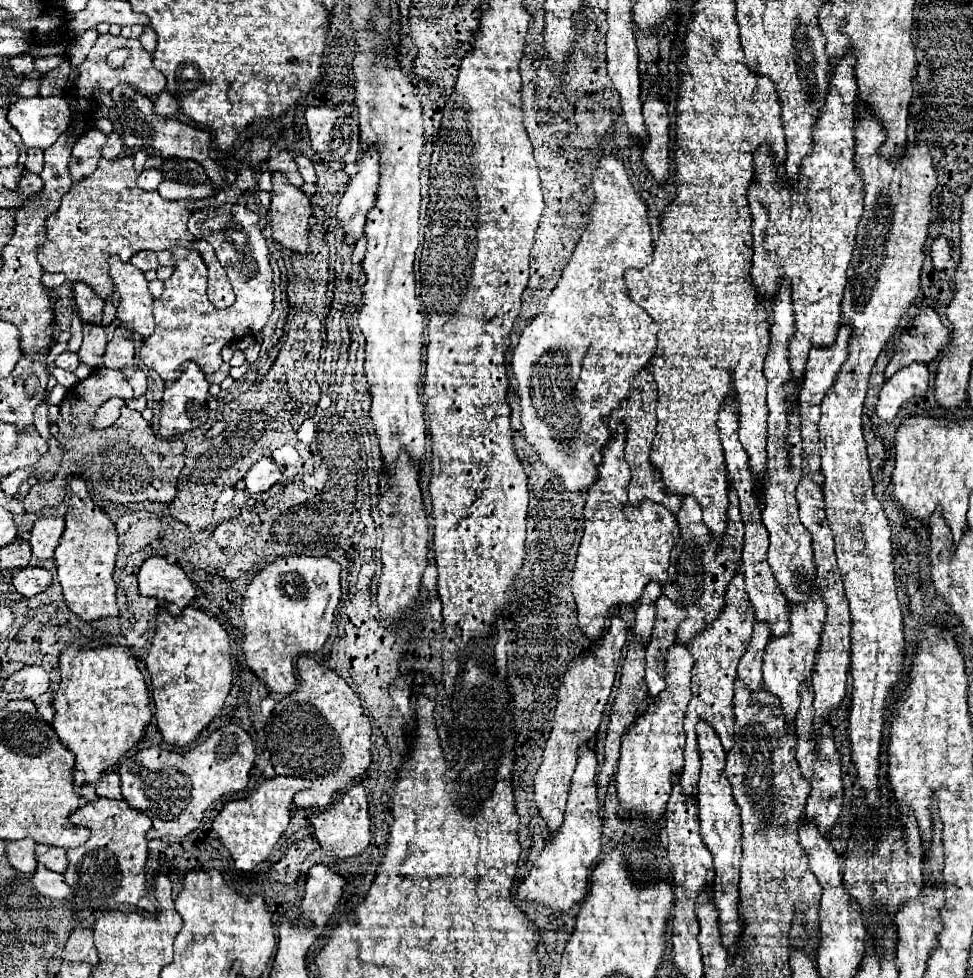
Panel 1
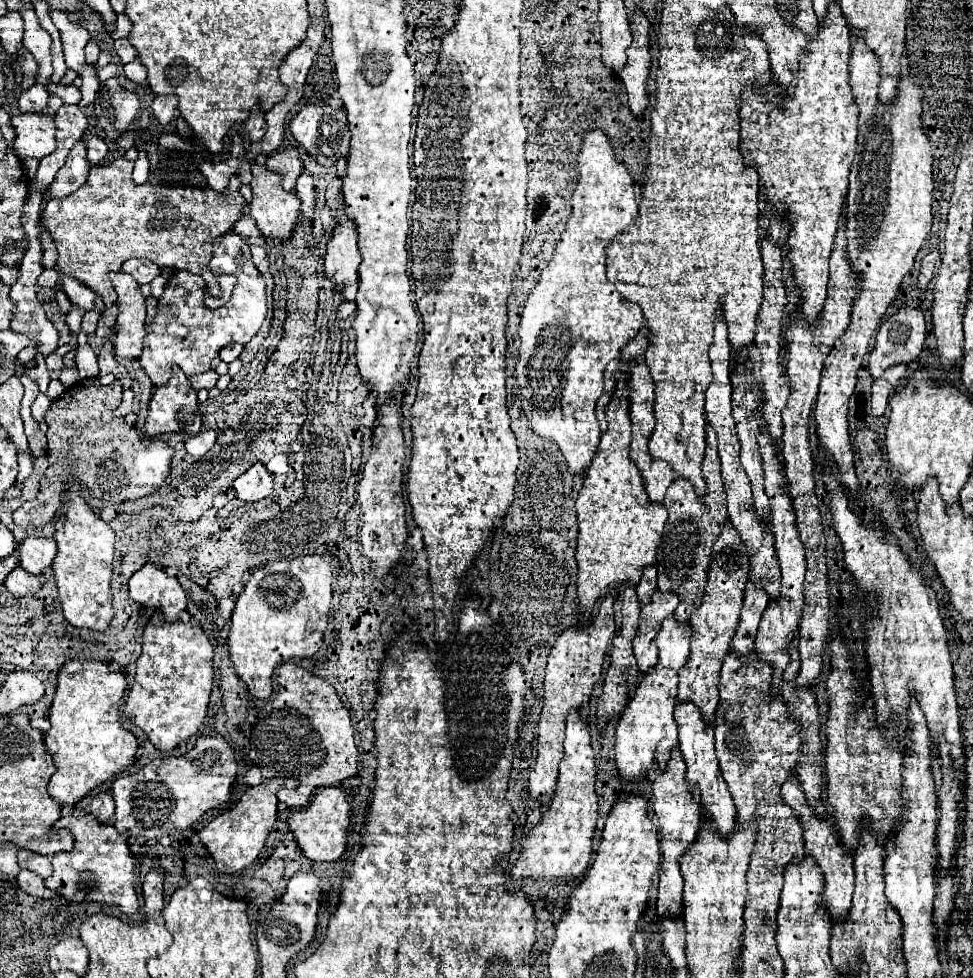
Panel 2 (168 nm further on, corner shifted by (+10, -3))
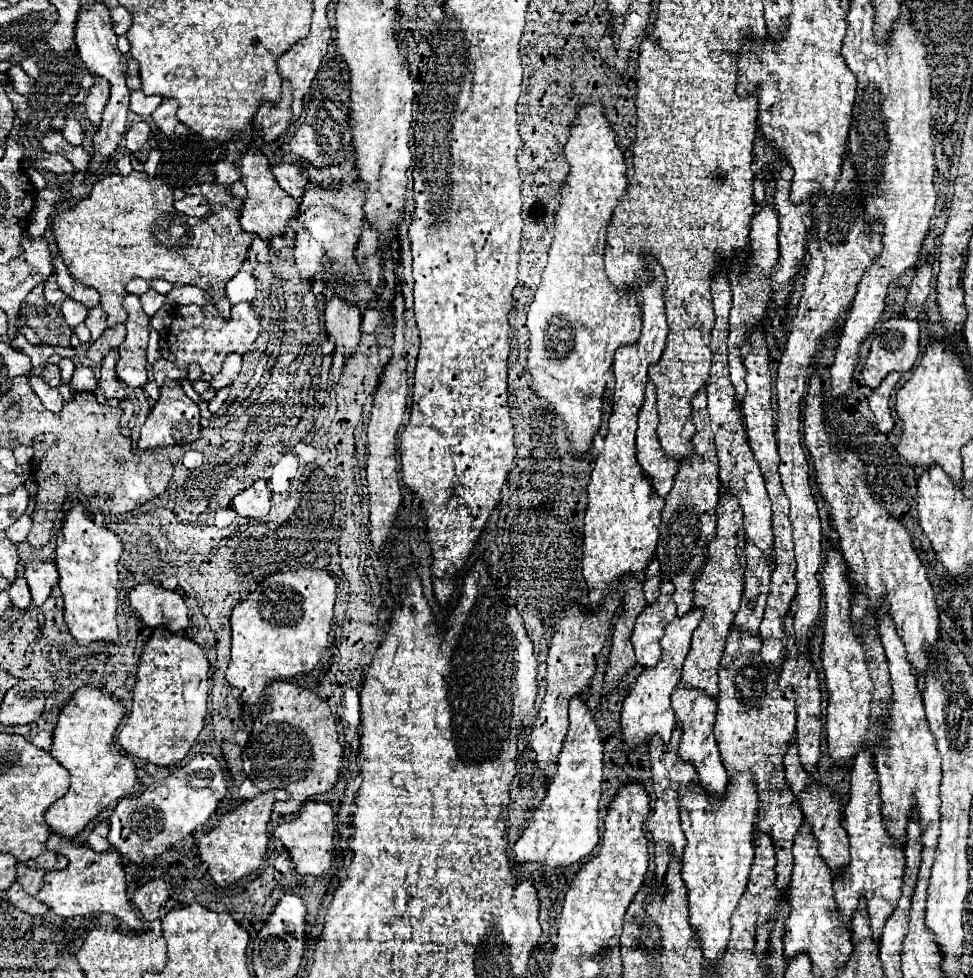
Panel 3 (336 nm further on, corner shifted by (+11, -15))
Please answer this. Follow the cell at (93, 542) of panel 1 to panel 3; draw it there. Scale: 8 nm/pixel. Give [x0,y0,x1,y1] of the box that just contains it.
[57,503,123,645]

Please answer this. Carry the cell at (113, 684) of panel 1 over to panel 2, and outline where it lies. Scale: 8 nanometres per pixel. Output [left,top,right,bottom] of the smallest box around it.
[44,661,138,805]

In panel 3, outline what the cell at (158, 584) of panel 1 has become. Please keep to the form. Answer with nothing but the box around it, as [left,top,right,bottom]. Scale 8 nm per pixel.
[129,583,189,633]

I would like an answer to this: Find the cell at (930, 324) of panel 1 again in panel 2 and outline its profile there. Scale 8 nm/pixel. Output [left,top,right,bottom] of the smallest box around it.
[868,309,926,379]

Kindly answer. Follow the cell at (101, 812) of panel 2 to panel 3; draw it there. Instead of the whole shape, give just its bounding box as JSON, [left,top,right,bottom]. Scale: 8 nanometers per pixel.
[87,823,111,853]

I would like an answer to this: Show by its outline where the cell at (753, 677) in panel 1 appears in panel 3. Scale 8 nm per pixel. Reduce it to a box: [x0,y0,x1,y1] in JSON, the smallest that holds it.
[733,543,773,635]

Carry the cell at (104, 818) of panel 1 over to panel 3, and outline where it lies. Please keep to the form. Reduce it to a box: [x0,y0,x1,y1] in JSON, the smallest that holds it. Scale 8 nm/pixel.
[35,833,141,929]

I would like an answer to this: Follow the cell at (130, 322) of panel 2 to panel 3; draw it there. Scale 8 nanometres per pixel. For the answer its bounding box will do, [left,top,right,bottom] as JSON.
[117,295,149,387]

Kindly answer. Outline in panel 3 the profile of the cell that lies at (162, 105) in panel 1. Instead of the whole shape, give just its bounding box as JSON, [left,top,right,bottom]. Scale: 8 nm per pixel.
[153,99,179,137]

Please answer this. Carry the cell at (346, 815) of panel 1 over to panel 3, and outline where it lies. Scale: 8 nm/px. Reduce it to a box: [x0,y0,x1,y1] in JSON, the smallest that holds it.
[273,801,335,875]

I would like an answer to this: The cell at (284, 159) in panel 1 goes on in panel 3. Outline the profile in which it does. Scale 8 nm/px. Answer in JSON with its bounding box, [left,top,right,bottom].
[271,163,309,199]

